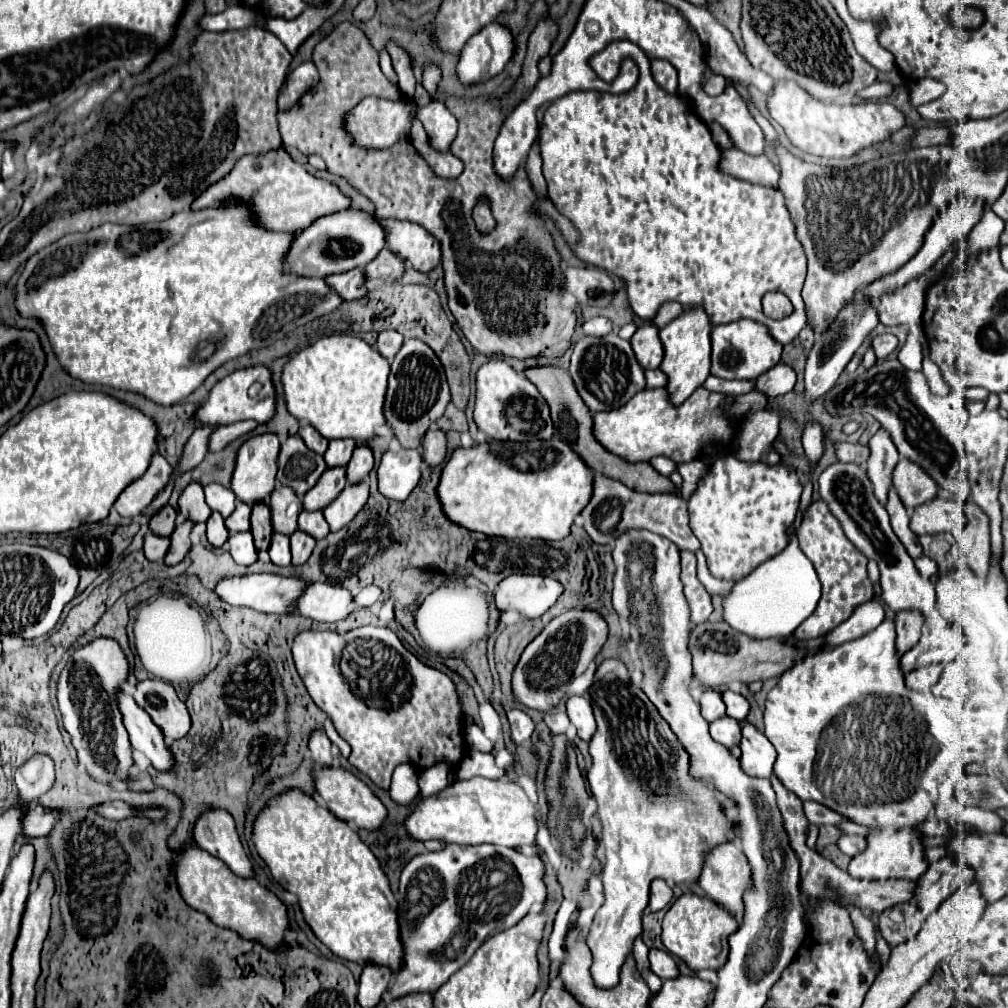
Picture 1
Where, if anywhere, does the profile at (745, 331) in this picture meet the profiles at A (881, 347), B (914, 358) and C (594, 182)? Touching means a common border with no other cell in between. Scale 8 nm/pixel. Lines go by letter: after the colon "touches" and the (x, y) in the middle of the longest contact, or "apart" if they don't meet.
A: apart
B: apart
C: touches (757, 322)

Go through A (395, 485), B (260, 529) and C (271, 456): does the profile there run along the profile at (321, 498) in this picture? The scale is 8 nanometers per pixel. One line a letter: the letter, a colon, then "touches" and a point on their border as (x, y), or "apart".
A: apart
B: apart
C: apart

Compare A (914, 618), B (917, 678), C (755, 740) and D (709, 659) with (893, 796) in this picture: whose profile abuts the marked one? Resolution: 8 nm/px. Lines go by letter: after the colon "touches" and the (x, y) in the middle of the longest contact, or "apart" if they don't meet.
A: touches (895, 637)
B: touches (908, 688)
C: touches (773, 748)
D: touches (793, 665)

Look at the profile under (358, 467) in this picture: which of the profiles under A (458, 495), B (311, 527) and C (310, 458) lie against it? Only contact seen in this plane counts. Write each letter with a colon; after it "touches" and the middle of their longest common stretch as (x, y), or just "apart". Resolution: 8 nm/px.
A: apart
B: apart
C: apart

